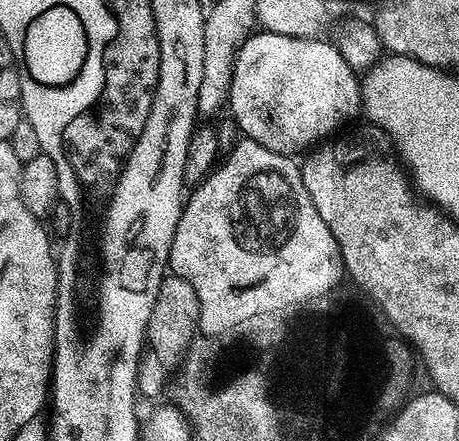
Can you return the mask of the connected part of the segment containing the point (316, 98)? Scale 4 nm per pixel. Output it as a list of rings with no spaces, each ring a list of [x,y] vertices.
[[[260,30],[248,35],[240,44],[233,65],[229,108],[246,138],[265,145],[265,149],[273,149],[273,153],[295,157],[298,151],[306,152],[320,141],[334,136],[338,127],[345,126],[355,114],[360,114],[360,76],[345,61],[338,46],[325,40],[323,37],[298,39],[295,35]]]

